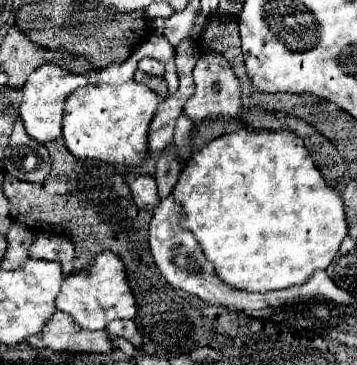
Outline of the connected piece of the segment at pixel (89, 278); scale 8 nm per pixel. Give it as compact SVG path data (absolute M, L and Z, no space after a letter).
M101 252L95 258L95 264L67 276L63 280L61 294L57 296L57 310L71 314L73 320L81 328L87 328L87 330L105 330L105 326L111 320L135 318L137 306L135 306L133 292L127 284L127 274L125 274L123 262L111 252Z

